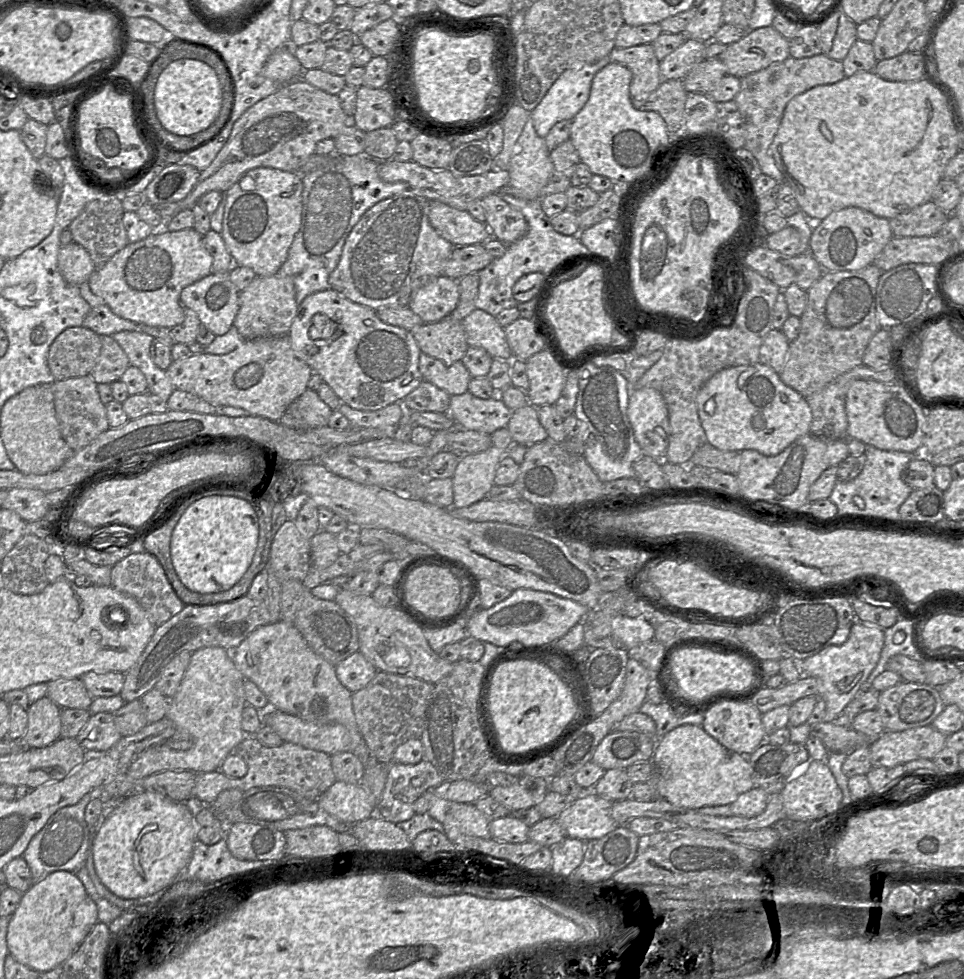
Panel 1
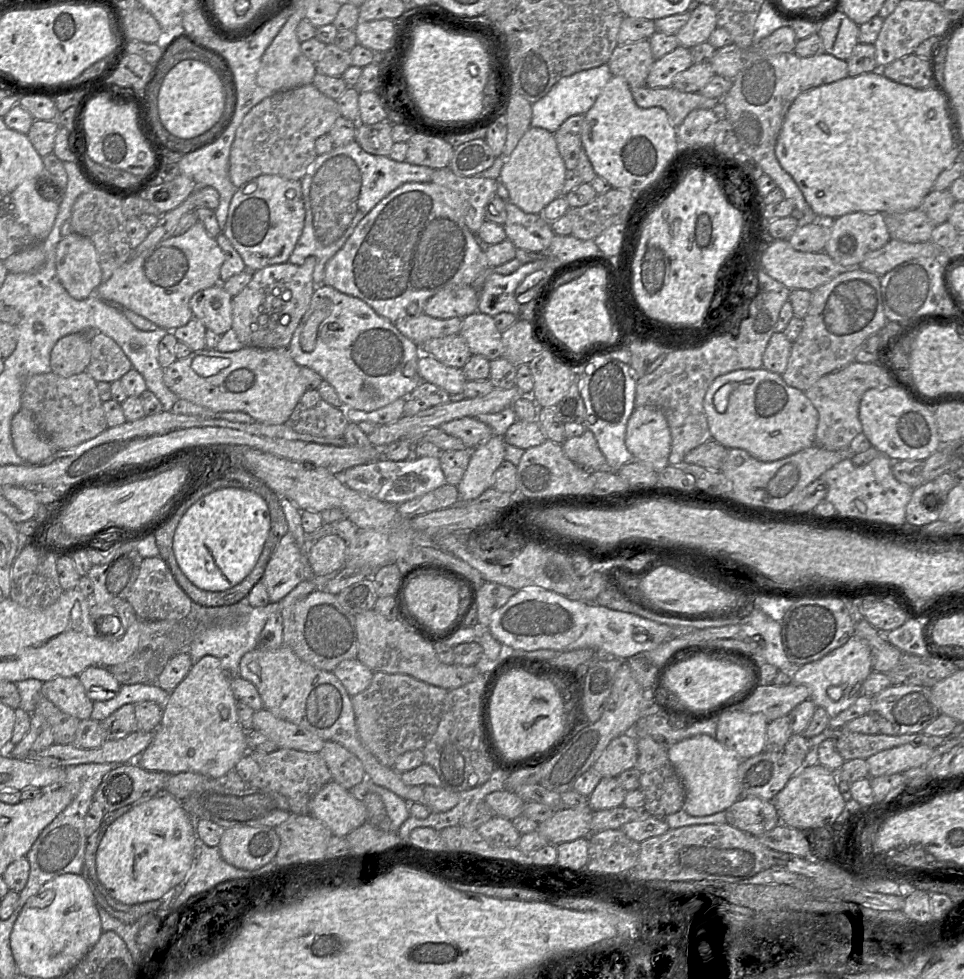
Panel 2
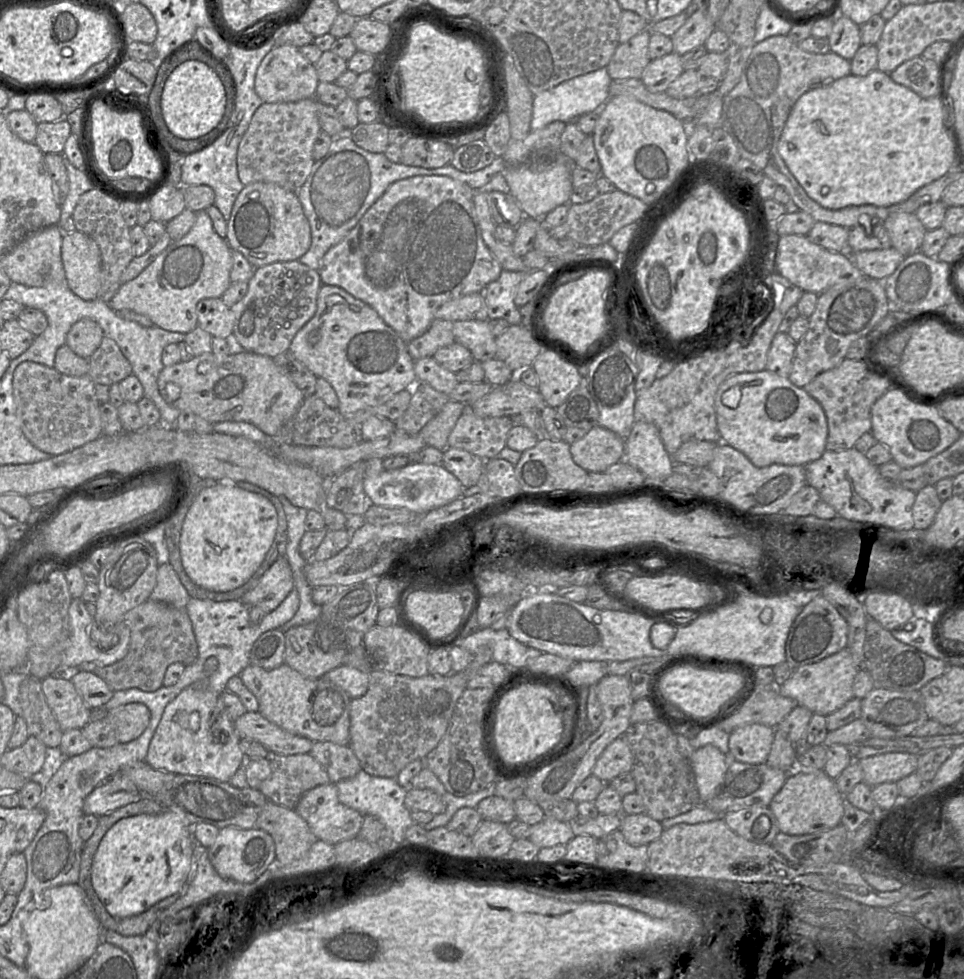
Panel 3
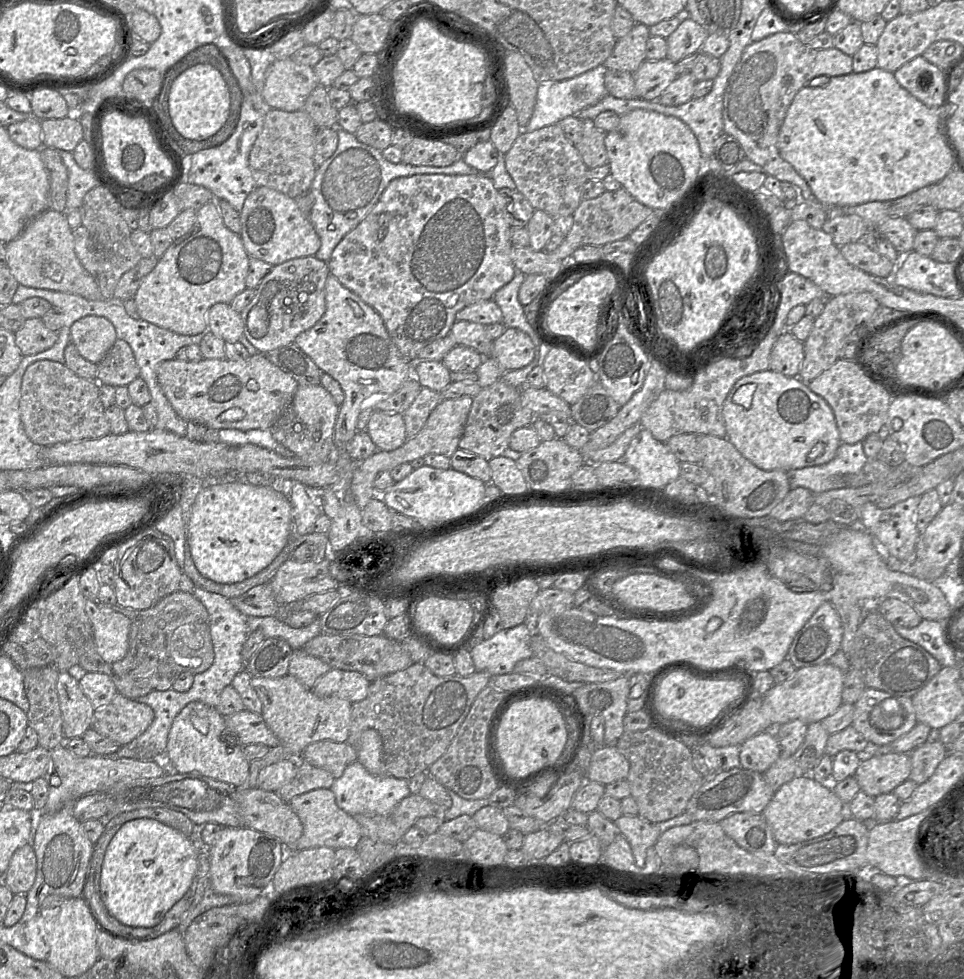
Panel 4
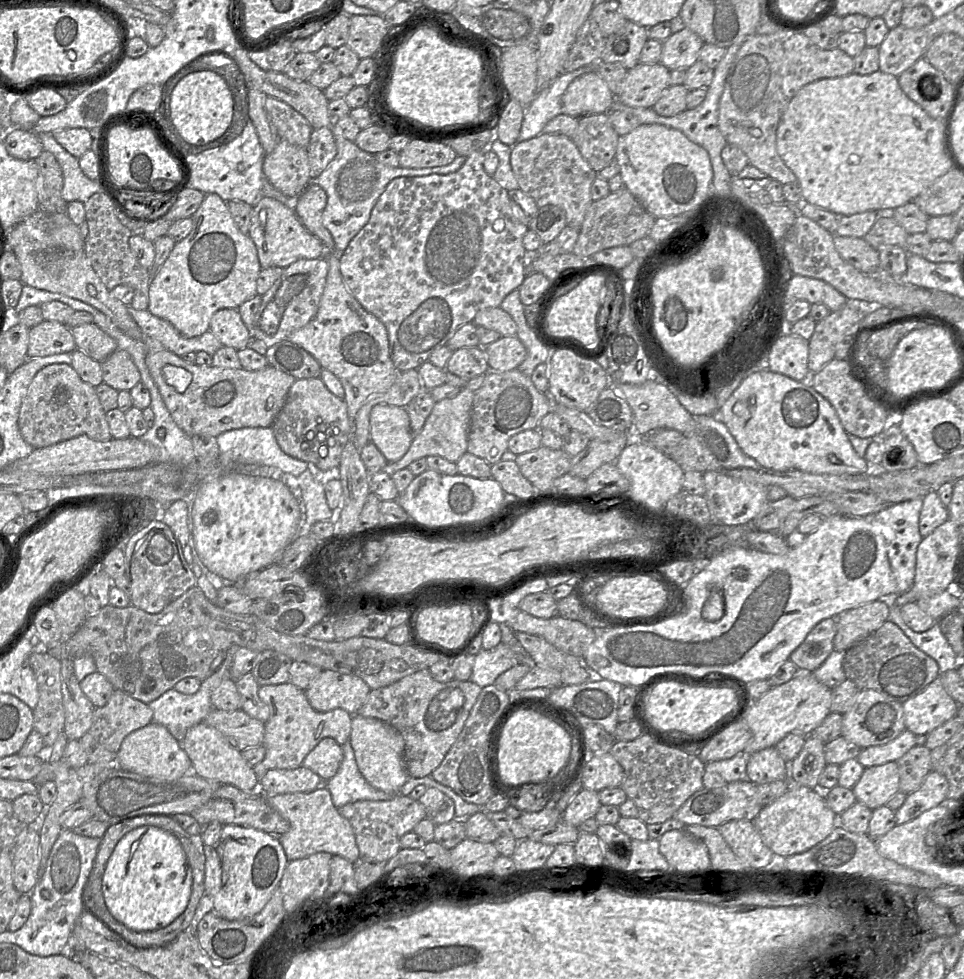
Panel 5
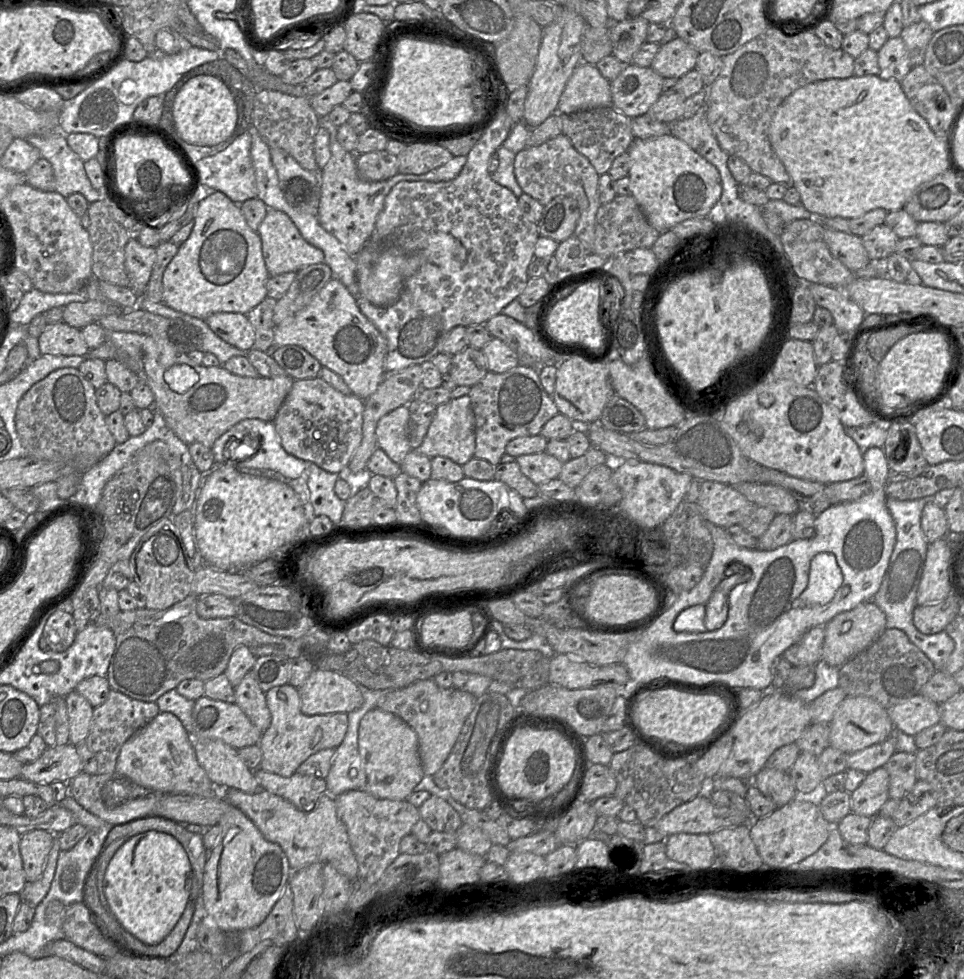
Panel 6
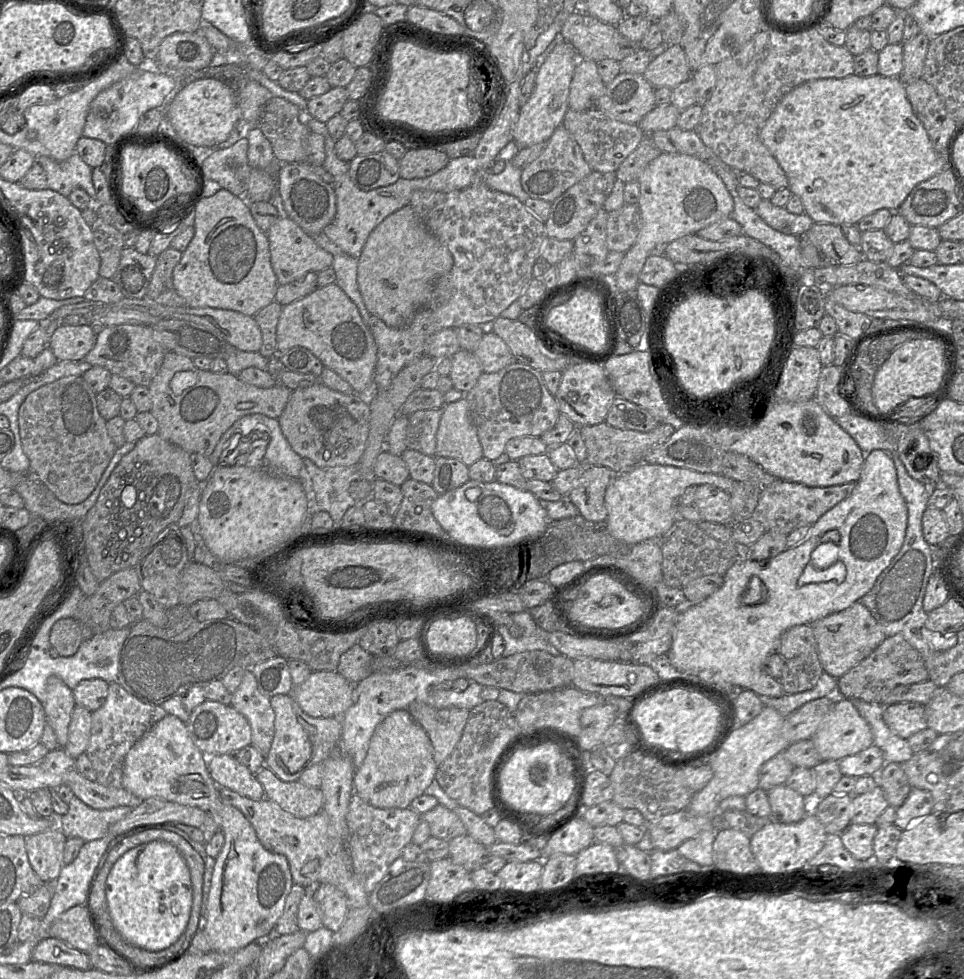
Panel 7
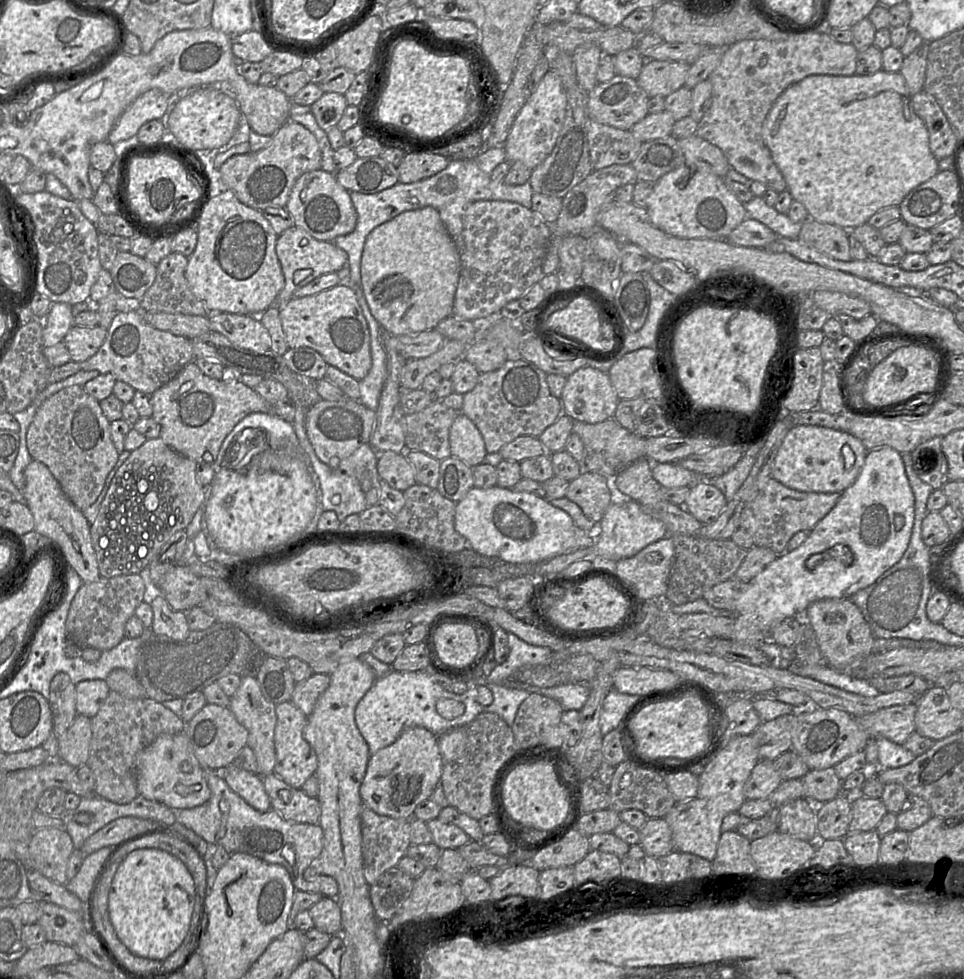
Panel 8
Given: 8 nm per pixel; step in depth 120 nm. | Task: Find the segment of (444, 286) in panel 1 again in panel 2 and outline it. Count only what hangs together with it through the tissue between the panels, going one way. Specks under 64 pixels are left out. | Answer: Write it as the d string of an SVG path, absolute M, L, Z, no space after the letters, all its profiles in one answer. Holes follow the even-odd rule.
M472 285L447 286L432 296L423 313L437 319L464 318L478 311L479 290Z

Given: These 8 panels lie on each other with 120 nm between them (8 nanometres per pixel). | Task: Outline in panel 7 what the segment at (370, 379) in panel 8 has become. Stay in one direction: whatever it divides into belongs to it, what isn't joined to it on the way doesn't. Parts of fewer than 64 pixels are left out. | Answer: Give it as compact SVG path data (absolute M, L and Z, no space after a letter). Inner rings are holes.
M324 233L313 236L315 242L324 250L332 254L332 268L336 274L336 284L347 294L357 306L363 321L368 326L371 314L367 310L358 287L358 260L344 252Z

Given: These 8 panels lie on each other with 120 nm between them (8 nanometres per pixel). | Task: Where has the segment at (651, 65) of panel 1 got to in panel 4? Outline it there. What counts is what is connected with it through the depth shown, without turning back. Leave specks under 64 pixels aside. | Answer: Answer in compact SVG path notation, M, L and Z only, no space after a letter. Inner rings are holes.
M636 23L623 37L617 39L611 55L603 65L608 70L634 73L646 59L646 45L650 37L649 27Z

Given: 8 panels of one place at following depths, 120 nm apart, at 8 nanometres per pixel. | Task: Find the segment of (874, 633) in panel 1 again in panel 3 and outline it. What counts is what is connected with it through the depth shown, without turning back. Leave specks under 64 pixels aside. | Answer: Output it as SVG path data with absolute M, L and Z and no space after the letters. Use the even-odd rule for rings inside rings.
M845 647L816 663L794 669L791 676L777 689L783 696L792 698L798 705L806 707L812 713L827 716L854 697L853 684L859 669L851 652Z

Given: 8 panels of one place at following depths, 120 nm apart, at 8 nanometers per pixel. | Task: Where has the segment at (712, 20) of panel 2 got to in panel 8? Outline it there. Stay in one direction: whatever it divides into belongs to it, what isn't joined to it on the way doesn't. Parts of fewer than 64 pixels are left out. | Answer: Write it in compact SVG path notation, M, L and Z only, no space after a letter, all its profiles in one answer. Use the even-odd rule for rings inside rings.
M653 60L643 66L637 83L649 98L667 97L685 86L689 68L686 62Z

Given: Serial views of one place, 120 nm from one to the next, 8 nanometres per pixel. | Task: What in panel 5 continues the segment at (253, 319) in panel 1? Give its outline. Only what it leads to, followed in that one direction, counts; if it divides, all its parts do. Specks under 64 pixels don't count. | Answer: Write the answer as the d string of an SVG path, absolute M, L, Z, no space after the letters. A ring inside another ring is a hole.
M327 258L299 259L285 267L280 278L262 295L250 332L251 340L260 340L271 347L288 340L292 332L308 324L318 311L327 274Z

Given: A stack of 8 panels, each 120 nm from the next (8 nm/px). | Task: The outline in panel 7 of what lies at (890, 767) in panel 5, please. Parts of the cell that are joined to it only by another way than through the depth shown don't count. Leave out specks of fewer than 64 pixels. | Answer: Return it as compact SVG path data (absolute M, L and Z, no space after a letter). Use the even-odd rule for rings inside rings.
M877 785L872 791L852 797L854 824L875 824L877 818L888 807L882 788Z

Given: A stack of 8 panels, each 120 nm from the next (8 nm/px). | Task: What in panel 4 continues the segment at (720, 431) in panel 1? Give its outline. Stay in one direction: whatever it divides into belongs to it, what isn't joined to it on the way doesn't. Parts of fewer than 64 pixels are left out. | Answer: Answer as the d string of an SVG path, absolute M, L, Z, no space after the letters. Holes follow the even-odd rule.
M766 370L739 379L723 404L726 438L757 468L770 470L799 469L830 462L841 444L835 416L828 403L812 392L799 377L787 377Z

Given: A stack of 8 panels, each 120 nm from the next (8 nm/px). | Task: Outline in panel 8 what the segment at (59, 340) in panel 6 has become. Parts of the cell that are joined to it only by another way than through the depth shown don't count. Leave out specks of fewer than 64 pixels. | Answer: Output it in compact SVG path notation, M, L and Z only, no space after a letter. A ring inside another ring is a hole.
M73 326L63 339L73 362L83 362L96 354L107 335L101 326Z

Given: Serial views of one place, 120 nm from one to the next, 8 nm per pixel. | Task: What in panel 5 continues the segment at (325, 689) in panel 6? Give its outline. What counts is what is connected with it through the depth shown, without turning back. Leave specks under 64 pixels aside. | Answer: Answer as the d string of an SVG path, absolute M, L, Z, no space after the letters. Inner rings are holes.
M322 670L305 689L305 695L312 708L318 712L343 709L351 715L357 715L370 690L357 676Z

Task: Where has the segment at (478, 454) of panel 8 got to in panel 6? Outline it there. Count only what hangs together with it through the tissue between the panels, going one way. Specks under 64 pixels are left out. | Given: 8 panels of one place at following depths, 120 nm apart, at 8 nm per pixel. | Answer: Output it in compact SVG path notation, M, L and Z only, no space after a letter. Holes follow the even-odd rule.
M469 395L450 399L436 407L435 416L427 430L421 445L414 449L430 459L436 456L447 457L459 465L464 465L474 457L475 433L474 415Z

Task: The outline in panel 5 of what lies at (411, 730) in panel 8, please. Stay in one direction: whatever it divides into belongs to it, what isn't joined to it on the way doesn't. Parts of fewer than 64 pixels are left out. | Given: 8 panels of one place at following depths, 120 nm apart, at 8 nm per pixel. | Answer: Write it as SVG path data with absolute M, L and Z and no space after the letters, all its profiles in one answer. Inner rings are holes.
M358 714L352 716L349 741L361 774L373 787L389 794L400 794L400 789L410 777L404 760L405 741L403 736L379 719Z

